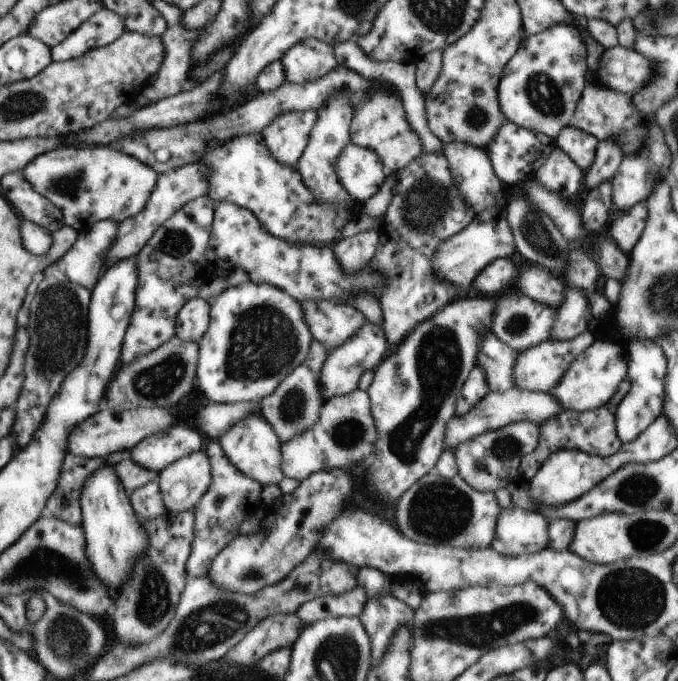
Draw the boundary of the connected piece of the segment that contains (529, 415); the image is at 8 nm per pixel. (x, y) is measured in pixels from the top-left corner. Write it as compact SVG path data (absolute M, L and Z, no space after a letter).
M517 387L506 392L490 391L468 414L464 416L455 414L454 418L446 424L445 449L455 449L466 440L472 440L485 432L498 430L515 422L533 422L540 427L543 422L563 410L562 404L546 392L521 390Z

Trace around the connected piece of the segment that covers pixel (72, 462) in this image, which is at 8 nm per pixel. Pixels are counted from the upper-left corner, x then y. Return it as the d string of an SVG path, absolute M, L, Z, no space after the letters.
M68 456L66 464L64 464L62 484L58 486L58 492L50 498L48 510L66 522L83 526L84 486L88 482L88 478L106 464L108 462L104 458L96 460L84 456Z

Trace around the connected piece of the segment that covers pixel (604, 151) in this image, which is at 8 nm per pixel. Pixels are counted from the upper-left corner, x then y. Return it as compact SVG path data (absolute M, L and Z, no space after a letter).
M608 138L604 142L598 142L597 156L585 176L586 188L592 190L602 182L610 182L618 172L624 157L624 152L616 140Z

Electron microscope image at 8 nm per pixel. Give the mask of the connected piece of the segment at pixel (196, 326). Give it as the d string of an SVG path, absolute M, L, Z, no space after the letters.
M203 298L189 300L178 315L176 336L184 342L199 343L209 330L208 310L210 306Z

